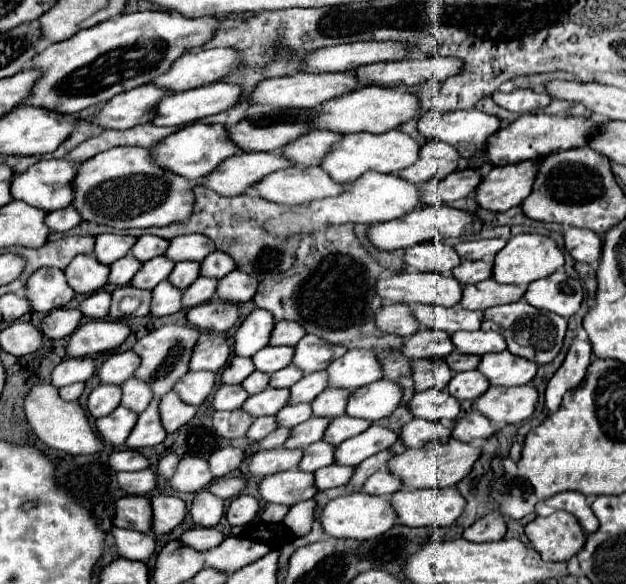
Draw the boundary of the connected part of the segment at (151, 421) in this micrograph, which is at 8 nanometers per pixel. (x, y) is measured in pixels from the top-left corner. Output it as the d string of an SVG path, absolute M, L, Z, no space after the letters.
M154 398L150 402L150 406L138 416L138 422L136 422L136 426L132 428L132 432L130 432L128 440L126 440L126 446L130 450L156 446L156 444L164 442L166 430L162 428L162 422L160 422L158 402L160 402L160 398Z

